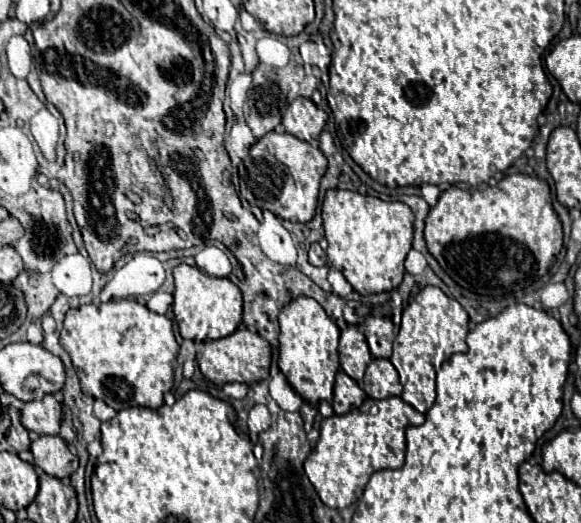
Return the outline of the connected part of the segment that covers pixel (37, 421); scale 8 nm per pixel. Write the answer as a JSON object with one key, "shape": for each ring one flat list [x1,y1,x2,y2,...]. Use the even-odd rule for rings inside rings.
{"shape":[[53,395,27,401,21,409,21,423,37,435,57,435,61,425,61,403]]}

